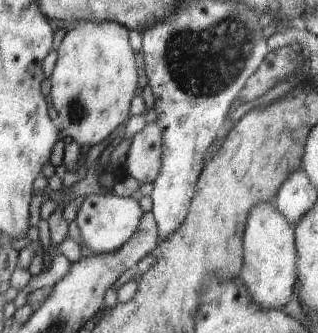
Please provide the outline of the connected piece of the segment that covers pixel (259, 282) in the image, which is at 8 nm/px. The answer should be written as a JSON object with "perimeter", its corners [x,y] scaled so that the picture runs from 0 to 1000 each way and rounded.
{"perimeter":[[[858,604],[814,607],[777,649],[764,712],[764,799],[758,841],[770,853],[796,907],[821,925],[893,925],[931,874],[934,745],[928,676],[915,673]]]}

